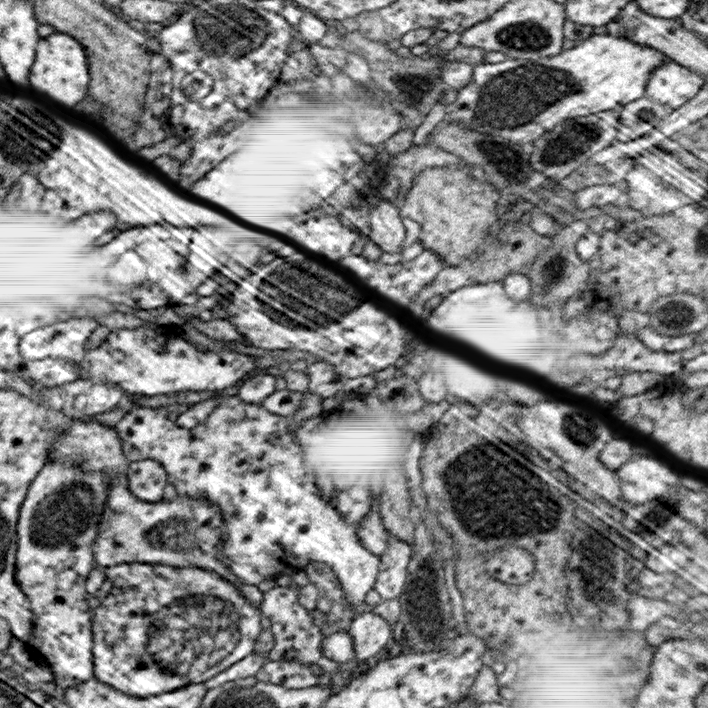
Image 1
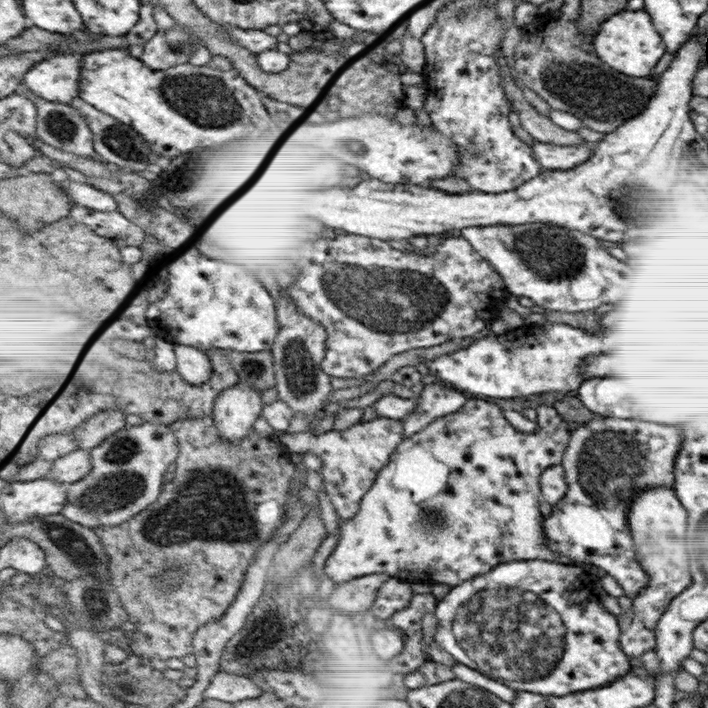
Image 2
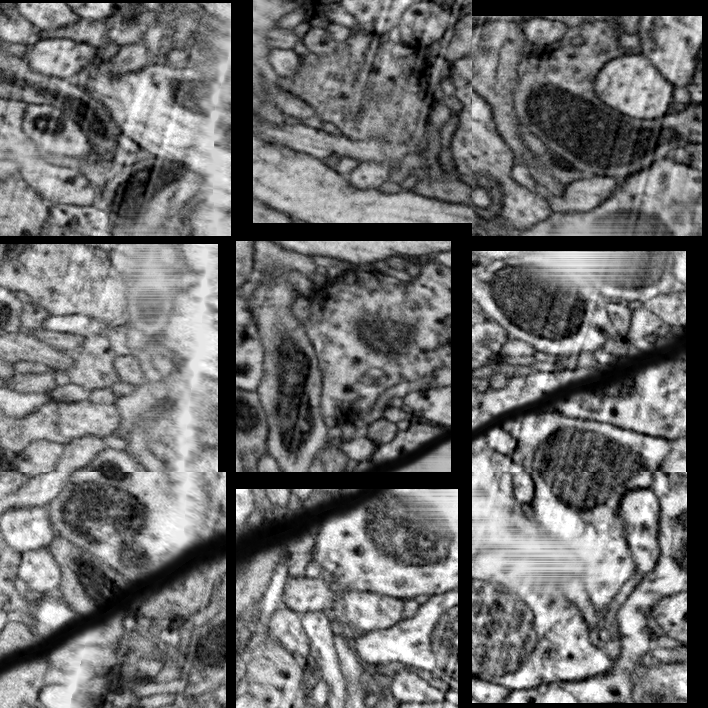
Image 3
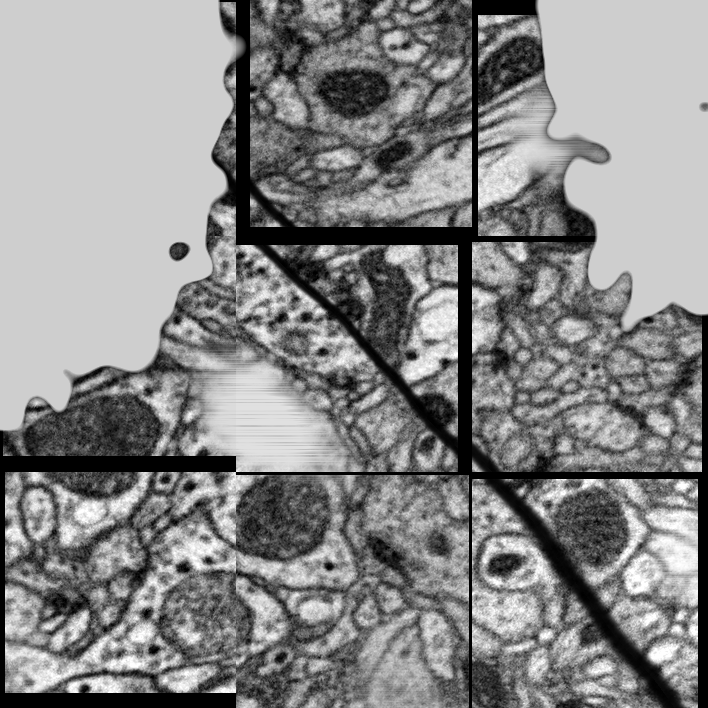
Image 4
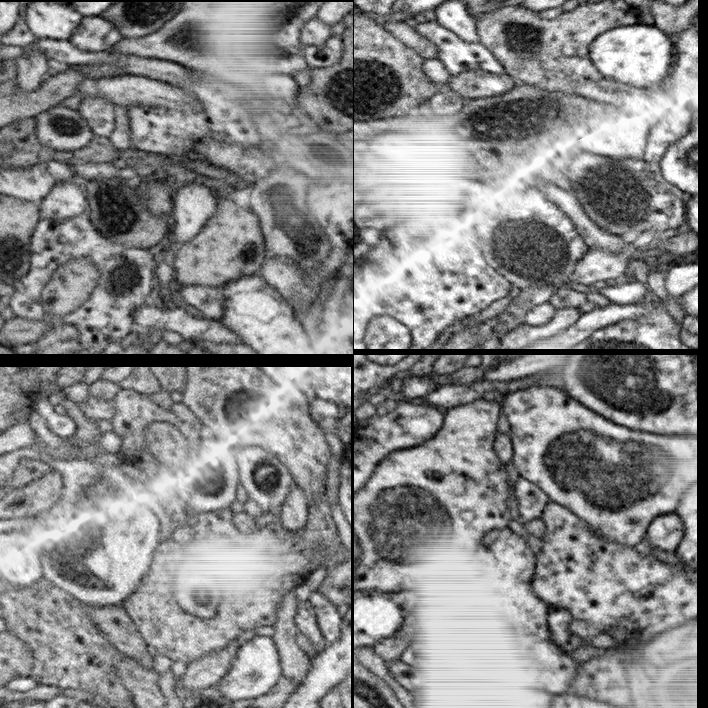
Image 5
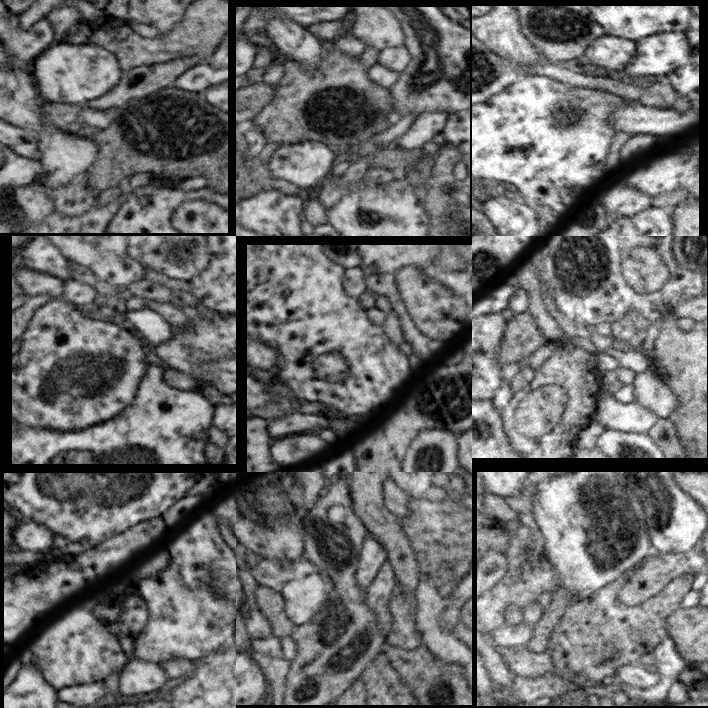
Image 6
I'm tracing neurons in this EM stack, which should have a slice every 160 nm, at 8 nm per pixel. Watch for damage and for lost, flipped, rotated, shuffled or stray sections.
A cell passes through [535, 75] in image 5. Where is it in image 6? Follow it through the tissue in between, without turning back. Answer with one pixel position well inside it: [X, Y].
[201, 33]

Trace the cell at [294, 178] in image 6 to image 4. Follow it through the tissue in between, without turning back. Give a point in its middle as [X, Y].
[333, 160]

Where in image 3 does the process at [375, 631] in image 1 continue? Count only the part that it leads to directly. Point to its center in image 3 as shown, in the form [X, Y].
[318, 630]

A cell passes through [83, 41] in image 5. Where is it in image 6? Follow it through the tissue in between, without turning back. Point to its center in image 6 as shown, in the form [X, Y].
[610, 54]

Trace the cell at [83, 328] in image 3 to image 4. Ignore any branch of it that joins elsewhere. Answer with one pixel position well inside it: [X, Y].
[572, 329]

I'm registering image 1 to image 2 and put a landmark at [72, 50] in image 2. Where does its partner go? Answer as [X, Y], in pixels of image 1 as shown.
[645, 42]

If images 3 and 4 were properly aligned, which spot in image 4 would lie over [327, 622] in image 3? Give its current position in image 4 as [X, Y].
[354, 619]

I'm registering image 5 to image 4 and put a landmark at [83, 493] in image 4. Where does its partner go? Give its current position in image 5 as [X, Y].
[615, 519]

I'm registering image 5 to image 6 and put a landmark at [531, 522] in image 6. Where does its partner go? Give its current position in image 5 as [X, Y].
[159, 554]

